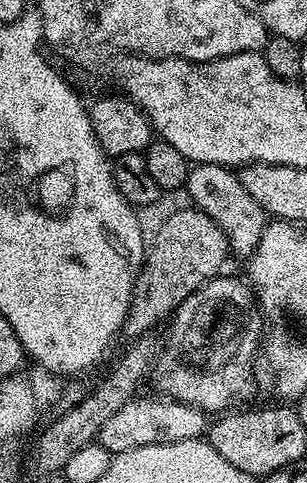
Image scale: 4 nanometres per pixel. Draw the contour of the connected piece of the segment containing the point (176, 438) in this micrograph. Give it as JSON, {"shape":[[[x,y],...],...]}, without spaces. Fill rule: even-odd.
{"shape":[[[135,396],[130,402],[123,404],[123,408],[119,408],[115,416],[109,417],[103,428],[99,428],[96,442],[107,448],[107,452],[122,454],[131,452],[131,448],[162,446],[168,442],[182,442],[188,438],[200,439],[206,433],[206,415],[194,406],[164,396],[141,397]]]}

